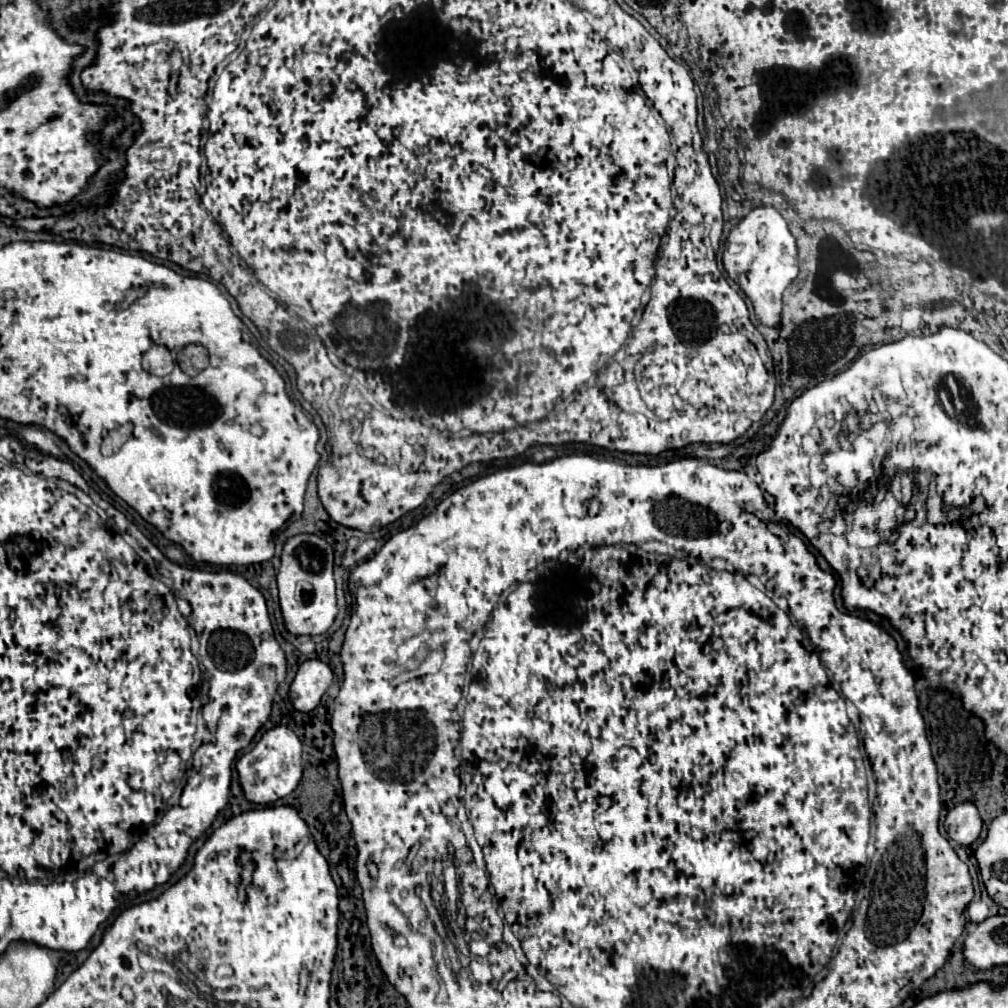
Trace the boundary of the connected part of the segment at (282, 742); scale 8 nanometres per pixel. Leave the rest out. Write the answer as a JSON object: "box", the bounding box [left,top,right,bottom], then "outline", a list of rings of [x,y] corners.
{"box":[237,726,303,804],"outline":[[[275,726],[263,734],[263,738],[237,760],[239,780],[245,792],[245,798],[255,804],[273,804],[275,800],[291,794],[303,774],[301,766],[301,740],[295,736],[293,730],[285,726]]]}

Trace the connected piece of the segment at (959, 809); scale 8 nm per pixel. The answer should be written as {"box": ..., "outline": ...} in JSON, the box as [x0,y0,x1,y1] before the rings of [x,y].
{"box":[945,802,983,846],"outline":[[[973,802],[957,804],[945,818],[945,830],[951,840],[961,846],[971,846],[981,836],[983,820]]]}

